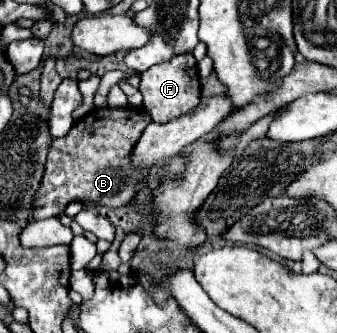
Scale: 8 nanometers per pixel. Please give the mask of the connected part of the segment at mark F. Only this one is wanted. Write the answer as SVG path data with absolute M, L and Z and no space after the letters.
M180 54L168 62L156 64L140 74L140 92L144 96L144 108L154 122L172 122L178 116L194 110L200 102L200 78L196 70L196 60L192 54Z

